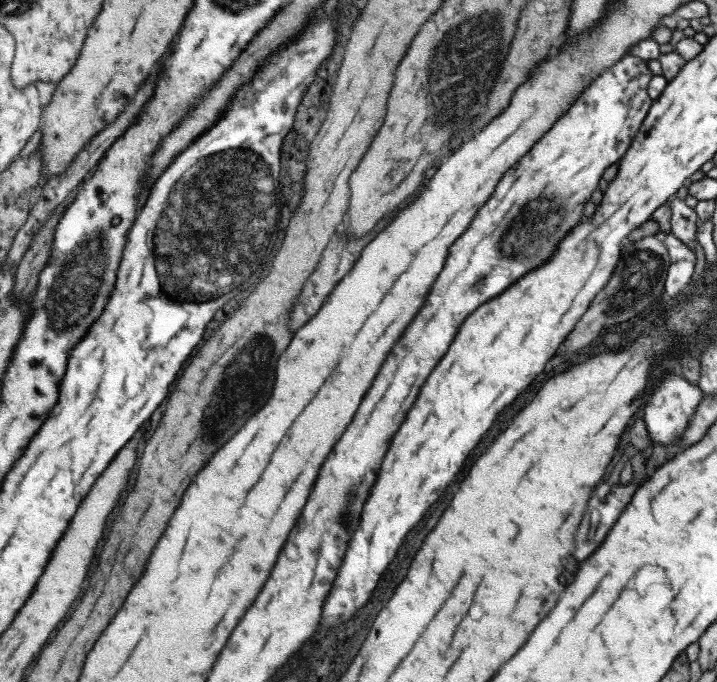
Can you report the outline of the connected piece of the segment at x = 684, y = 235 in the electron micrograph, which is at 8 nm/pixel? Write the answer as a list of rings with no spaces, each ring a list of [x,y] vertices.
[[[674,195],[667,203],[670,208],[670,233],[693,251],[693,246],[695,246],[693,239],[696,238],[696,228],[699,224],[695,211]]]

